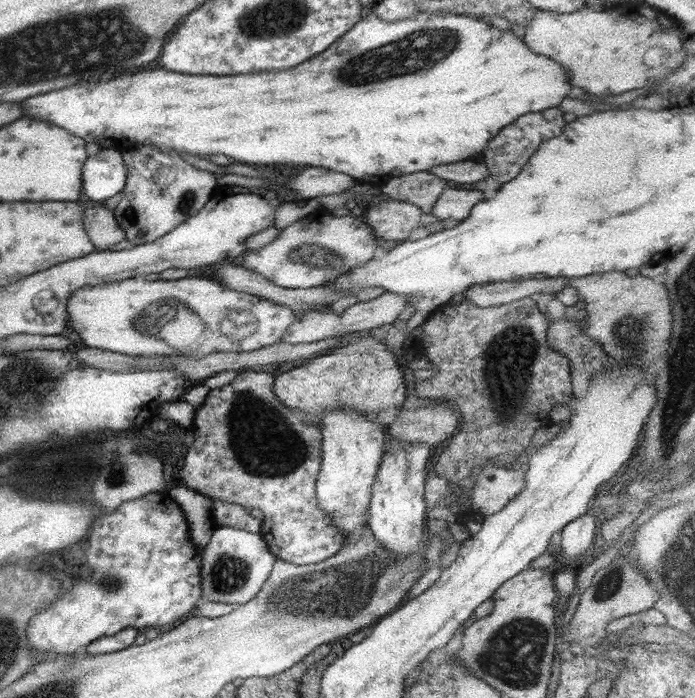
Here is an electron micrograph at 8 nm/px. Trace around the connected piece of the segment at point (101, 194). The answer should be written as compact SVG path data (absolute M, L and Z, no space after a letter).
M102 148L96 156L90 156L82 168L82 182L86 200L102 203L106 198L124 190L127 168L122 154L114 148Z

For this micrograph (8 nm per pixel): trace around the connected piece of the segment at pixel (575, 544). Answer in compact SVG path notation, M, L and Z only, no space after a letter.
M590 507L584 515L571 520L561 530L561 550L568 558L576 558L592 547L596 534L596 512L594 507Z

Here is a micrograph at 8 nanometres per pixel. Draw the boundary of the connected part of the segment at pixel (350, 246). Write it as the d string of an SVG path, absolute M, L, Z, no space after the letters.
M316 209L287 226L273 242L257 251L248 249L235 263L258 272L266 280L282 288L316 288L334 284L332 279L366 263L374 257L380 240L374 236L363 217L353 215L336 218L326 210Z

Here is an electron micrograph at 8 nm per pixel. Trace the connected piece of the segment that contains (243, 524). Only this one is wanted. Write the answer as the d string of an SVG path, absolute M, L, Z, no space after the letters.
M212 499L212 514L216 526L232 526L254 531L260 531L261 528L261 521L238 503Z

